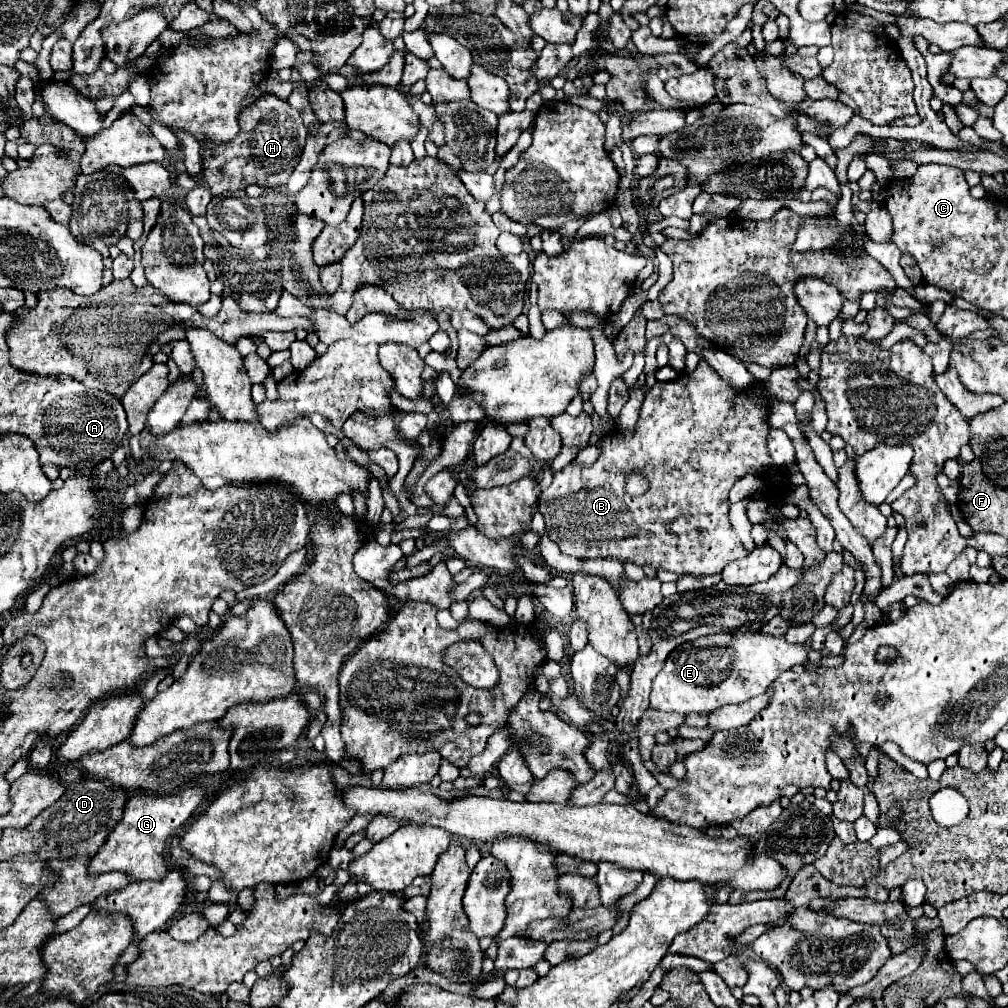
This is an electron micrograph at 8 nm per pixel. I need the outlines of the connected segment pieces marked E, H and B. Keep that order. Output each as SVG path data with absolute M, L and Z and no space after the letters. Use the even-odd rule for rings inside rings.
M720 632L676 648L654 678L650 708L662 712L714 712L726 704L742 704L766 688L786 670L808 662L808 650L762 632Z
M266 94L242 110L238 136L240 138L236 138L234 142L224 144L224 148L204 148L204 180L210 186L213 196L244 190L250 184L258 184L262 188L284 186L292 170L300 162L308 130L302 124L300 112L296 108L292 108L288 102L280 100L274 94Z
M702 362L692 374L680 376L682 378L676 378L672 382L656 382L654 388L646 392L632 438L622 438L622 432L618 428L610 430L600 442L600 456L592 466L570 462L562 472L554 474L570 478L566 478L566 482L562 478L556 488L546 488L540 494L538 510L540 514L546 514L550 540L554 540L564 554L576 558L618 558L620 562L632 560L638 566L648 564L652 568L672 570L678 576L682 576L682 572L692 576L720 574L726 564L748 554L740 538L736 538L728 520L728 492L736 480L744 478L752 470L762 472L770 480L774 496L786 492L788 478L780 480L778 468L772 464L766 446L770 430L768 408L772 394L782 402L794 404L800 396L800 388L796 382L802 376L796 366L774 368L766 380L752 380L746 392L738 392L706 362ZM636 468L640 468L650 480L650 490L638 500L626 496L624 492L626 474Z

